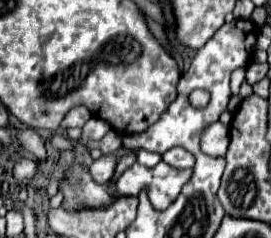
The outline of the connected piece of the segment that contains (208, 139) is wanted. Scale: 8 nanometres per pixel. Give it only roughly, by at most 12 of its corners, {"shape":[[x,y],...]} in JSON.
{"shape":[[210,123],[200,135],[200,149],[220,157],[228,149],[228,127]]}

